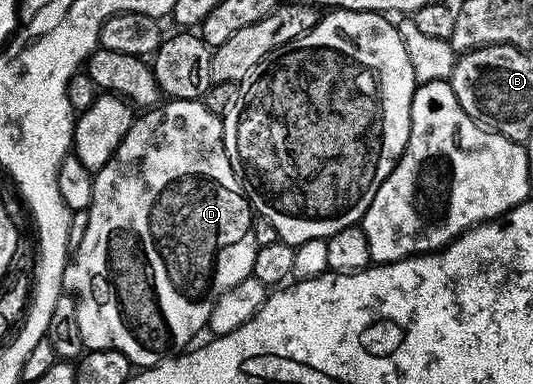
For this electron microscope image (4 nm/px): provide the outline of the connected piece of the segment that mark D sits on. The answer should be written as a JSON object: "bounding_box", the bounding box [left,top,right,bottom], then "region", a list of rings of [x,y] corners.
{"bounding_box":[62,99,259,368],"region":[[[172,99],[159,102],[157,105],[143,110],[135,118],[128,129],[124,141],[116,149],[116,153],[94,175],[94,188],[89,211],[85,212],[86,228],[82,231],[82,240],[77,240],[72,254],[66,264],[66,272],[62,274],[62,286],[76,301],[76,318],[80,320],[80,334],[84,336],[84,345],[91,351],[119,351],[130,359],[135,368],[155,367],[171,353],[181,353],[195,342],[201,331],[209,324],[210,314],[216,301],[232,285],[240,285],[240,281],[251,278],[256,253],[259,246],[254,238],[255,212],[250,200],[242,189],[242,183],[236,177],[232,165],[228,161],[228,153],[224,149],[222,136],[222,120],[219,115],[207,109],[202,101],[193,99]]]}

